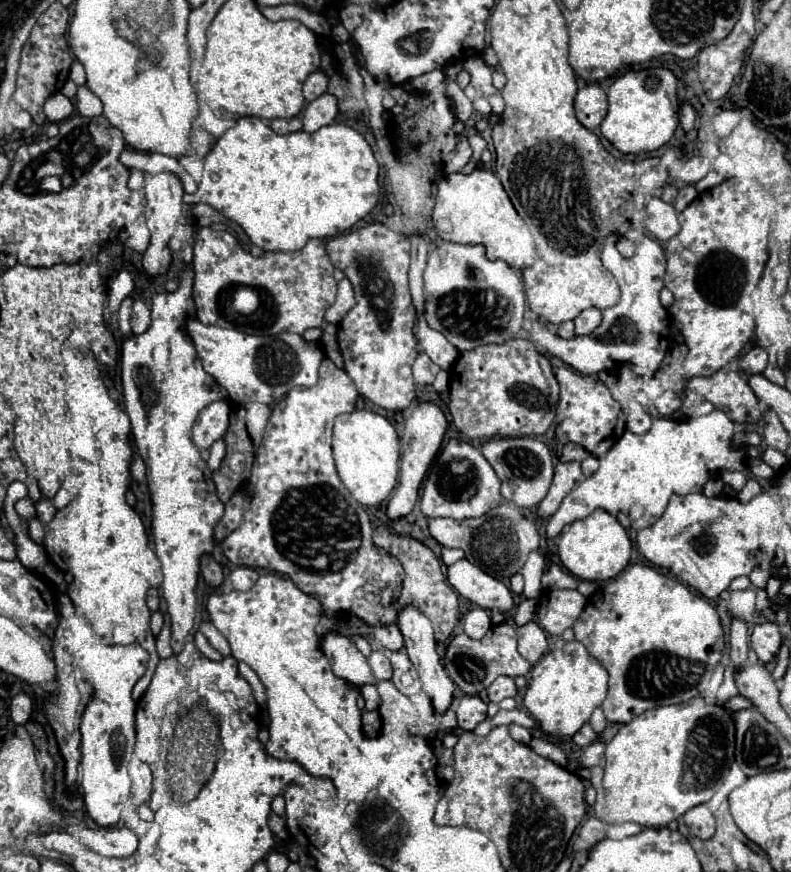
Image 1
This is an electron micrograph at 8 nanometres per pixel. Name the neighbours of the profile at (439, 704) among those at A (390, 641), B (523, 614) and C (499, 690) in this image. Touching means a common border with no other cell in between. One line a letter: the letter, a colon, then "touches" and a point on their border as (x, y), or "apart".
A: touches (401, 634)
B: apart
C: apart

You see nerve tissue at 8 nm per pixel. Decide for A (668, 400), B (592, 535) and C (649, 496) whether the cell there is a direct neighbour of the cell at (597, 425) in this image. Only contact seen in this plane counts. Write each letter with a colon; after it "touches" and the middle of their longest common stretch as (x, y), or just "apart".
A: apart
B: apart
C: touches (613, 444)

